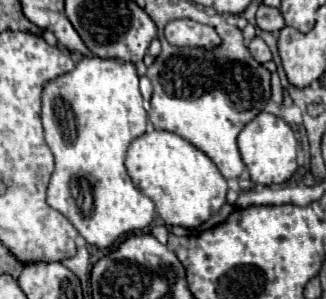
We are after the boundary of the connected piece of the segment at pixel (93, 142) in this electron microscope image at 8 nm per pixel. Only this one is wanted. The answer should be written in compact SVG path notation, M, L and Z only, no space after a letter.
M84 56L72 72L50 80L42 90L44 136L56 158L56 168L48 184L46 202L58 212L62 212L72 222L72 226L86 238L86 242L98 248L110 248L114 240L128 232L146 228L154 218L154 202L132 184L124 166L126 150L134 138L146 132L146 122L148 116L142 108L138 74L132 62Z

